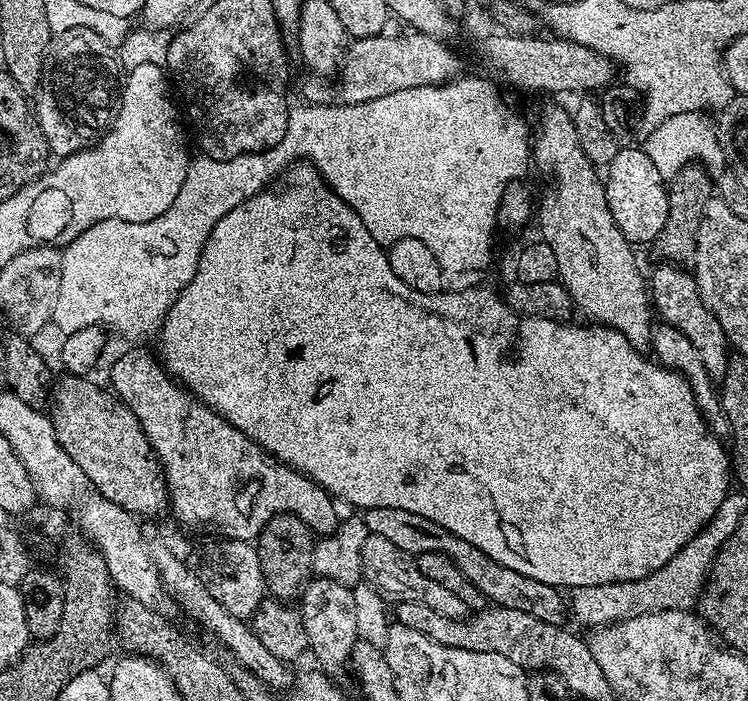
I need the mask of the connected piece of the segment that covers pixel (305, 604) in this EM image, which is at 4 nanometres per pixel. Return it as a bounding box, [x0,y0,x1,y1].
[298,578,358,674]

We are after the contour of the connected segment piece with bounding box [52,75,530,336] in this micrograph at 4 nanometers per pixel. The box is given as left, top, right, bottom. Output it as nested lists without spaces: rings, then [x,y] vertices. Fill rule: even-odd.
[[[466,76],[449,80],[446,84],[427,84],[406,90],[394,90],[394,94],[382,94],[382,98],[374,98],[370,102],[362,102],[361,104],[301,103],[300,108],[293,107],[289,111],[288,129],[282,138],[282,142],[278,142],[278,146],[268,148],[265,152],[247,152],[241,156],[226,158],[225,160],[215,160],[203,154],[197,155],[197,160],[195,157],[189,163],[186,170],[186,182],[182,182],[182,190],[178,190],[178,198],[174,198],[174,203],[170,206],[170,210],[166,210],[166,214],[162,214],[150,222],[103,220],[94,226],[90,226],[90,230],[86,230],[78,238],[71,240],[63,249],[62,274],[60,275],[62,286],[58,290],[58,302],[52,311],[55,327],[60,327],[61,333],[64,334],[99,327],[105,330],[113,328],[114,331],[121,332],[124,336],[144,336],[147,332],[154,331],[155,328],[157,331],[168,317],[172,303],[179,298],[184,292],[184,288],[194,278],[204,244],[210,238],[216,223],[227,212],[234,210],[234,206],[244,204],[251,196],[256,196],[259,192],[265,191],[269,187],[268,180],[274,179],[280,171],[283,173],[293,162],[300,161],[310,163],[317,168],[328,187],[338,194],[338,198],[342,198],[356,211],[358,218],[362,218],[362,222],[366,222],[366,230],[370,230],[370,234],[374,234],[374,238],[379,244],[387,246],[402,238],[418,238],[422,242],[426,242],[426,246],[430,246],[430,251],[434,254],[434,258],[438,258],[441,269],[448,274],[451,274],[451,272],[476,272],[479,268],[486,267],[492,260],[492,247],[496,244],[496,228],[498,229],[500,203],[504,197],[504,192],[508,189],[509,184],[519,177],[516,175],[519,174],[520,168],[529,167],[530,164],[530,128],[520,124],[519,118],[504,105],[504,100],[496,93],[494,85],[487,84],[486,81],[479,80],[476,76]]]

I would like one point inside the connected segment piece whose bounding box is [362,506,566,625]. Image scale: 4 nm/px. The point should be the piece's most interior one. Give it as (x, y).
(503, 588)

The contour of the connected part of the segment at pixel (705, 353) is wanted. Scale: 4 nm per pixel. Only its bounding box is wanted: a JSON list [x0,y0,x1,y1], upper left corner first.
[650,262,730,381]

